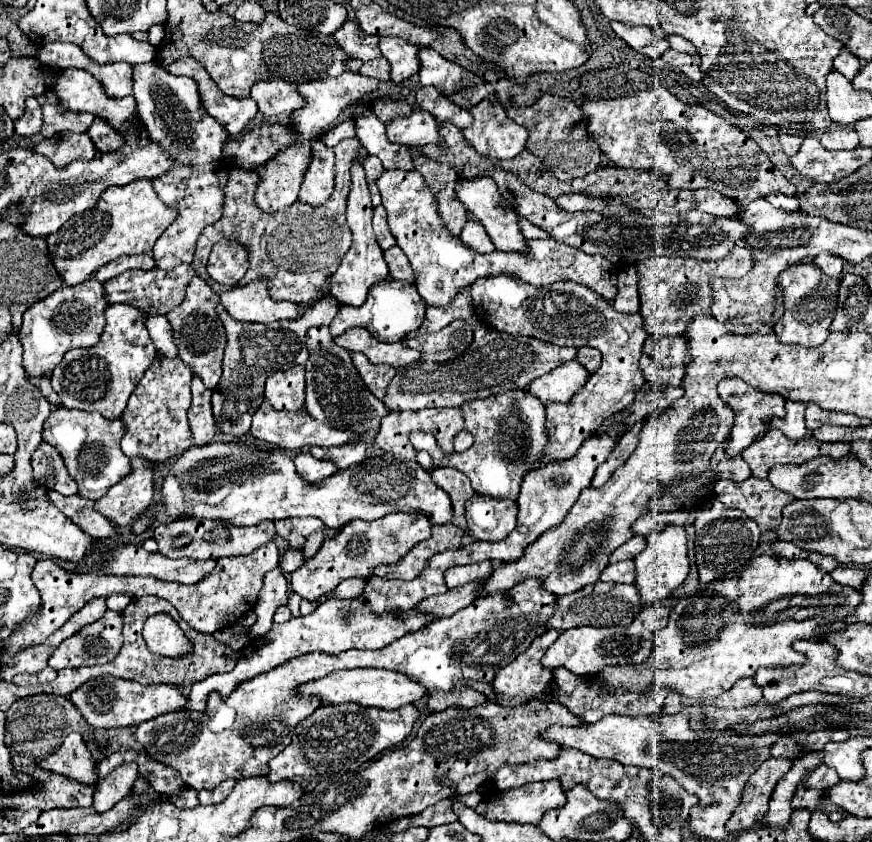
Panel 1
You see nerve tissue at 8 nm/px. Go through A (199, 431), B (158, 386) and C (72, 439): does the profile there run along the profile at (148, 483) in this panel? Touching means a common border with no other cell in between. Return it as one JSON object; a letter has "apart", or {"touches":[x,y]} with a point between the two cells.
{"A":"apart","B":{"touches":[144,458]},"C":{"touches":[117,482]}}

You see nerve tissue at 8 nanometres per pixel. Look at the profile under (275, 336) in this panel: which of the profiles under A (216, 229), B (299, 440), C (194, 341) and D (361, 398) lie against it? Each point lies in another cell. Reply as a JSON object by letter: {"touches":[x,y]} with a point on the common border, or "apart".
{"A":{"touches":[319,300]},"B":{"touches":[254,414]},"C":{"touches":[224,347]},"D":{"touches":[305,339]}}

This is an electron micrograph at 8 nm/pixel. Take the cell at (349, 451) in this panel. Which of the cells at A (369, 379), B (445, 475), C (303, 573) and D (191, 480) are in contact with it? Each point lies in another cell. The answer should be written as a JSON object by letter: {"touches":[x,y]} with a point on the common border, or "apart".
{"A":"apart","B":"apart","C":"apart","D":{"touches":[352,465]}}

